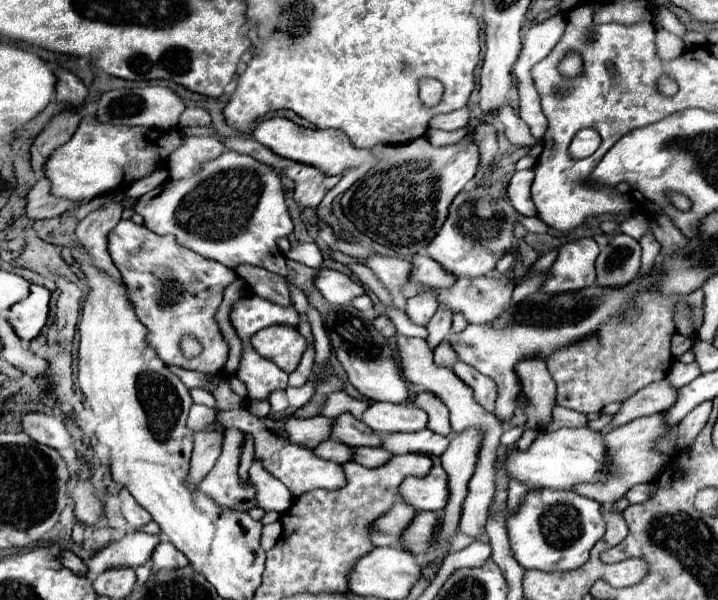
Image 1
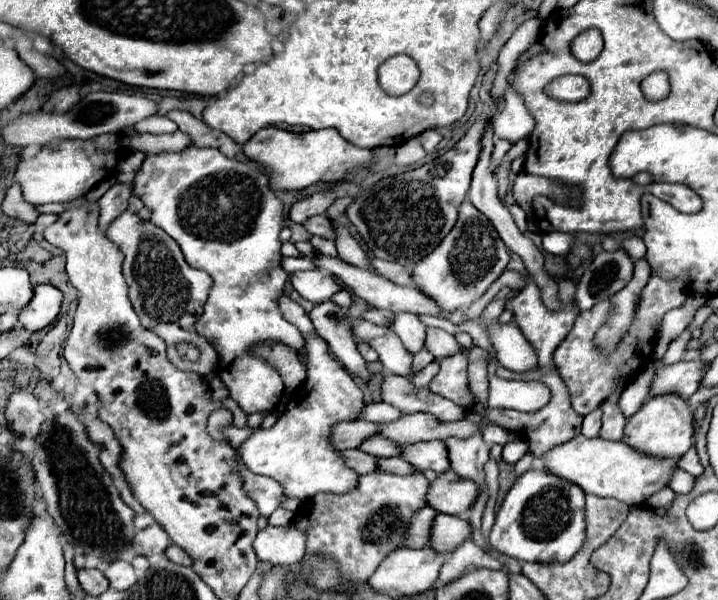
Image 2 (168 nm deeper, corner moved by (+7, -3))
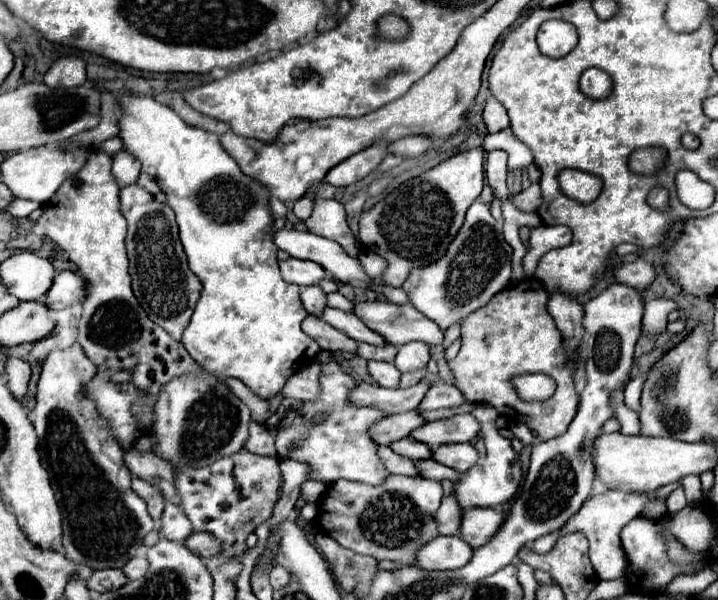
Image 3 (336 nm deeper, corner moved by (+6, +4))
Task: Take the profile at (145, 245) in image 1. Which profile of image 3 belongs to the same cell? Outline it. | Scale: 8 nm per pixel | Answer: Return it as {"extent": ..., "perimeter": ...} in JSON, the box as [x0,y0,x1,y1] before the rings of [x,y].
{"extent":[121,183,201,341],"perimeter":[[[131,183],[121,189],[121,213],[129,227],[125,243],[129,253],[129,273],[133,277],[133,293],[149,319],[153,319],[153,323],[163,327],[169,335],[173,335],[173,339],[179,341],[197,305],[201,283],[187,267],[175,213],[167,203],[155,201],[155,197],[139,183]]]}

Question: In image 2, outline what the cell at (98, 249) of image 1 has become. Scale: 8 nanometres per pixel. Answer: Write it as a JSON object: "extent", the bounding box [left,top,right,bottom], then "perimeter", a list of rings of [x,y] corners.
{"extent":[98,184,132,230],"perimeter":[[[114,184],[100,200],[98,200],[98,206],[100,206],[100,212],[98,212],[98,230],[106,230],[110,226],[110,222],[114,218],[118,218],[126,206],[128,206],[128,198],[132,194],[132,188],[130,186],[124,186],[124,184]]]}

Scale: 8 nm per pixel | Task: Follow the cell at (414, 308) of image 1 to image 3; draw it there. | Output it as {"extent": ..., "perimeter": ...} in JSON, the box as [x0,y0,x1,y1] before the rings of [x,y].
{"extent":[395,341,429,373],"perimeter":[[[413,341],[399,347],[399,353],[395,357],[395,367],[401,373],[409,373],[409,371],[423,369],[427,361],[429,361],[429,347],[425,343]]]}

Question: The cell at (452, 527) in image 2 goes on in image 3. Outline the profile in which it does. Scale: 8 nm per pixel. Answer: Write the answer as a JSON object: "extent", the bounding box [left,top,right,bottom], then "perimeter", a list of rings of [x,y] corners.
{"extent":[461,507,505,547],"perimeter":[[[491,507],[467,509],[465,523],[461,523],[461,537],[469,541],[469,545],[473,547],[481,547],[495,537],[503,521],[505,521],[503,511],[495,511]]]}

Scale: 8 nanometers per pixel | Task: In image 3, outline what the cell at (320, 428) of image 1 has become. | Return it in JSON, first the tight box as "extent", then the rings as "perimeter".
{"extent":[373,409,425,445],"perimeter":[[[415,409],[407,411],[407,413],[389,415],[389,417],[381,419],[381,423],[377,423],[377,427],[373,427],[373,439],[377,439],[377,443],[381,443],[381,445],[391,445],[393,441],[409,437],[411,431],[415,431],[421,425],[425,425],[425,419]]]}

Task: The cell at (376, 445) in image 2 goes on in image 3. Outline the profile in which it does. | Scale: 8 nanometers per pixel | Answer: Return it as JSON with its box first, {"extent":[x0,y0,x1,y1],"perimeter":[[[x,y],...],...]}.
{"extent":[393,439,433,461],"perimeter":[[[401,439],[397,443],[393,443],[393,451],[397,451],[399,455],[405,455],[413,461],[417,459],[431,459],[433,457],[433,451],[429,445],[421,443],[421,441],[415,441],[415,439]]]}

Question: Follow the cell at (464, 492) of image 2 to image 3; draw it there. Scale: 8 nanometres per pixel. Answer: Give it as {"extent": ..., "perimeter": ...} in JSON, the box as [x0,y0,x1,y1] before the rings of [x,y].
{"extent":[455,405,523,509],"perimeter":[[[475,405],[471,415],[481,423],[481,431],[483,431],[483,437],[485,437],[487,453],[485,453],[485,457],[481,457],[481,463],[477,463],[477,467],[473,467],[473,471],[463,473],[465,479],[461,479],[461,483],[455,483],[455,487],[457,487],[455,495],[457,495],[457,499],[461,499],[461,503],[467,503],[467,505],[463,505],[467,509],[473,509],[473,507],[495,507],[495,505],[509,503],[515,497],[515,493],[519,489],[519,483],[523,479],[519,453],[513,451],[511,440],[499,435],[499,431],[495,427],[497,411],[493,407]]]}

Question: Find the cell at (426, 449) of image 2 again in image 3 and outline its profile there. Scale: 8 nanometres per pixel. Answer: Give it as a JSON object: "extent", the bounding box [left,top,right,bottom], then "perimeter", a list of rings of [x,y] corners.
{"extent":[433,443,479,473],"perimeter":[[[453,443],[449,447],[433,449],[433,459],[465,473],[479,461],[479,451],[471,443]]]}

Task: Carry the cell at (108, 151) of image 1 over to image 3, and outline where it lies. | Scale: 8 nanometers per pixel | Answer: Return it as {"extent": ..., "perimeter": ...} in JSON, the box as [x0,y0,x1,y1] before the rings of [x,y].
{"extent":[1,147,89,203],"perimeter":[[[35,147],[27,151],[19,151],[9,155],[1,163],[1,181],[13,191],[19,199],[31,199],[39,203],[47,203],[51,195],[57,191],[57,187],[73,173],[77,173],[89,155],[89,149],[75,149],[75,151],[61,151],[57,147]]]}

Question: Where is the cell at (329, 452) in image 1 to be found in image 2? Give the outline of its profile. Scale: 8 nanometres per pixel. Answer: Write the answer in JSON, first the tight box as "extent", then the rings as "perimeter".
{"extent":[342,450,376,474],"perimeter":[[[344,450],[342,452],[342,458],[346,462],[348,468],[356,470],[358,474],[370,474],[370,472],[376,472],[376,458],[374,456],[368,456],[366,452],[362,450]]]}

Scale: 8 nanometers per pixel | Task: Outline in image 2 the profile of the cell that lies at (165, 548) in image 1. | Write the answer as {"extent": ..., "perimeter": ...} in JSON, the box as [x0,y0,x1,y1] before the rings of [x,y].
{"extent":[164,544,192,566],"perimeter":[[[170,544],[164,554],[166,554],[166,558],[168,558],[170,562],[174,562],[174,564],[180,564],[180,566],[190,566],[190,564],[192,564],[192,562],[188,560],[188,556],[184,554],[184,550],[180,550],[176,544]]]}

